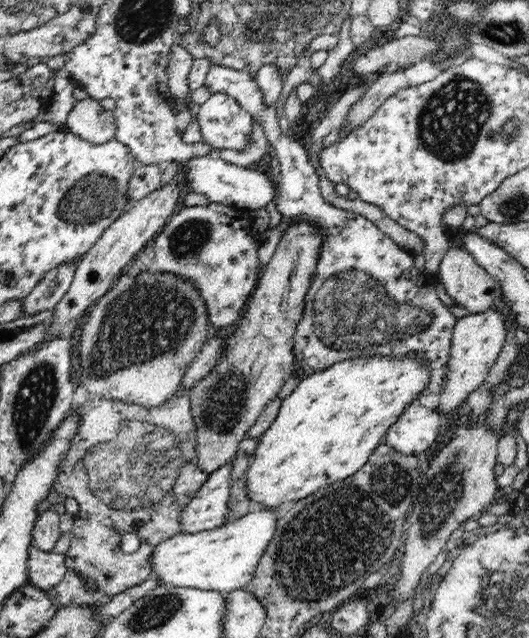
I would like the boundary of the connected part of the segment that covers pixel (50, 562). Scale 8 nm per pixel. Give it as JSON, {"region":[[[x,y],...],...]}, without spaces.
{"region":[[[34,543],[28,547],[28,552],[28,575],[35,587],[47,591],[65,577],[68,567],[64,555],[39,550]]]}

